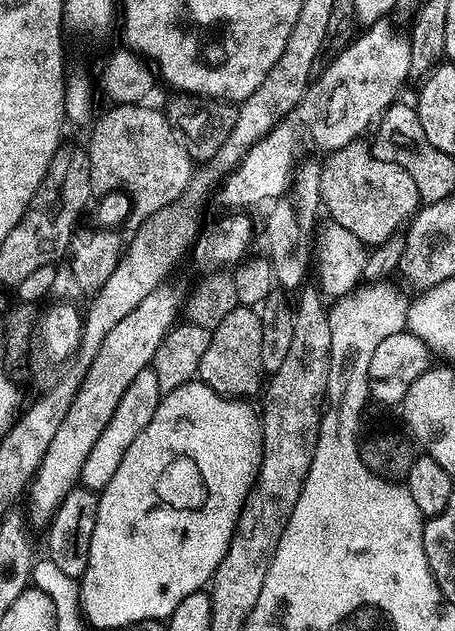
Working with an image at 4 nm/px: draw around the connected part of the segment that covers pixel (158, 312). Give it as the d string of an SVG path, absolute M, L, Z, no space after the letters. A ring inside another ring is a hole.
M160 286L152 290L151 294L143 298L135 306L135 310L120 319L107 334L107 338L104 338L99 354L95 356L74 401L71 402L71 408L67 410L55 438L42 456L41 465L37 468L41 476L34 473L32 483L28 486L27 499L29 498L35 507L56 510L65 495L78 487L83 462L87 462L87 454L91 454L91 446L95 446L99 434L107 430L111 414L115 414L115 406L119 406L127 386L135 382L135 374L152 365L155 350L159 350L159 342L163 342L165 333L175 323L173 296L166 288Z

